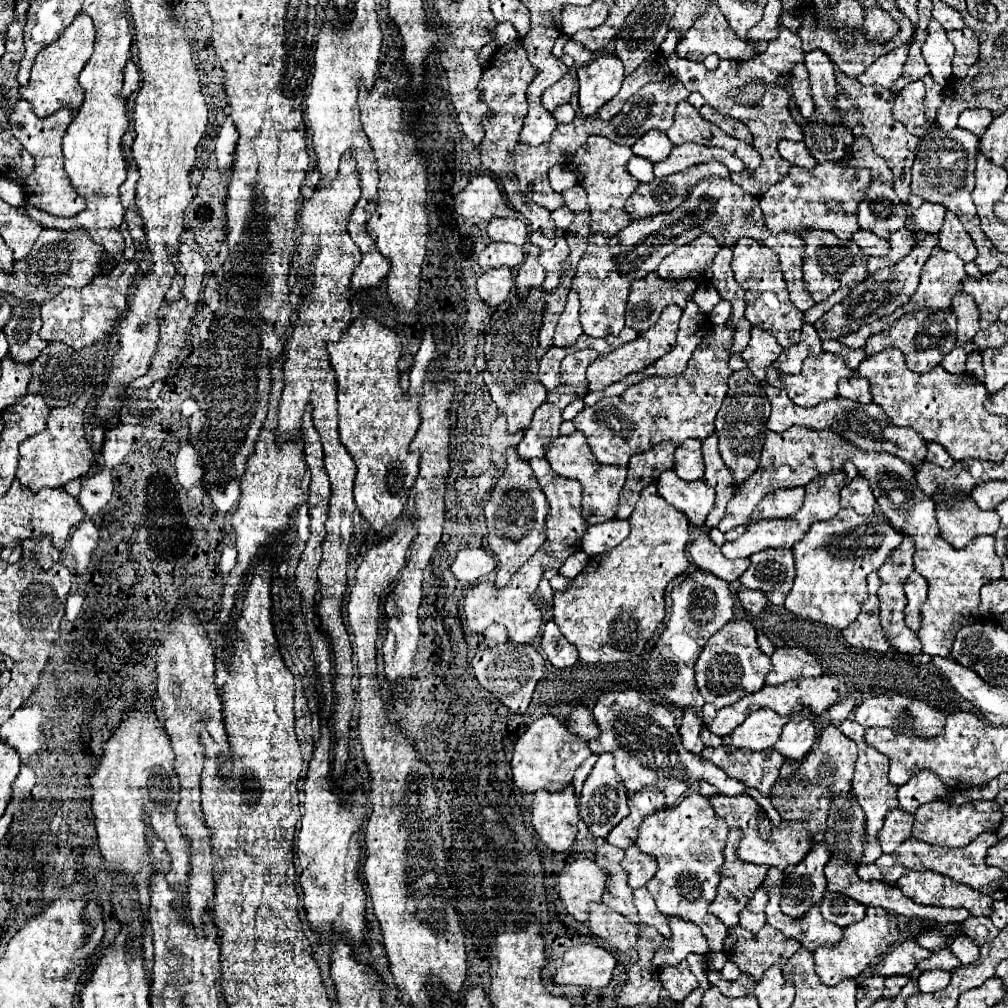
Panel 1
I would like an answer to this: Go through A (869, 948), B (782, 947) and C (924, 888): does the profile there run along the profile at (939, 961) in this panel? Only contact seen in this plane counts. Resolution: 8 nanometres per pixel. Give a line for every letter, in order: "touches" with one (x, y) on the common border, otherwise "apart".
A: apart
B: apart
C: apart

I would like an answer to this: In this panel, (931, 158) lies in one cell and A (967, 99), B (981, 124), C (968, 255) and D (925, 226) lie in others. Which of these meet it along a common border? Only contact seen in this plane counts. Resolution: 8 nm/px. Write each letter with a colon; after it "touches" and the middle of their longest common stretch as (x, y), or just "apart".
A: touches (943, 129)
B: touches (969, 131)
C: touches (957, 217)
D: touches (937, 203)

